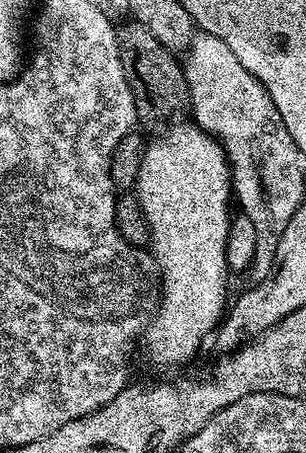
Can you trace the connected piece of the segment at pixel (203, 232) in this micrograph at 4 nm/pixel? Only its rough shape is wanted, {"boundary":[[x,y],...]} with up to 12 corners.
{"boundary":[[185,120],[147,143],[134,193],[160,267],[142,335],[180,366],[228,298],[232,171]]}

